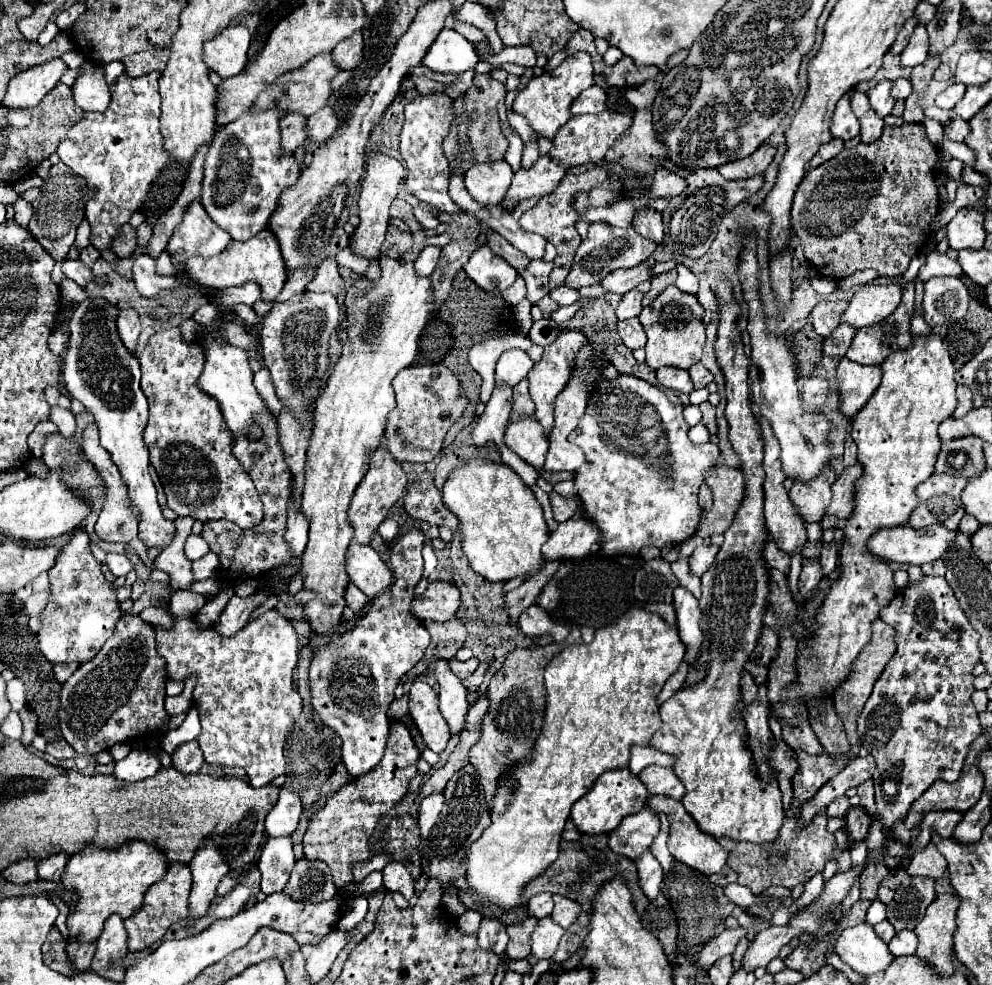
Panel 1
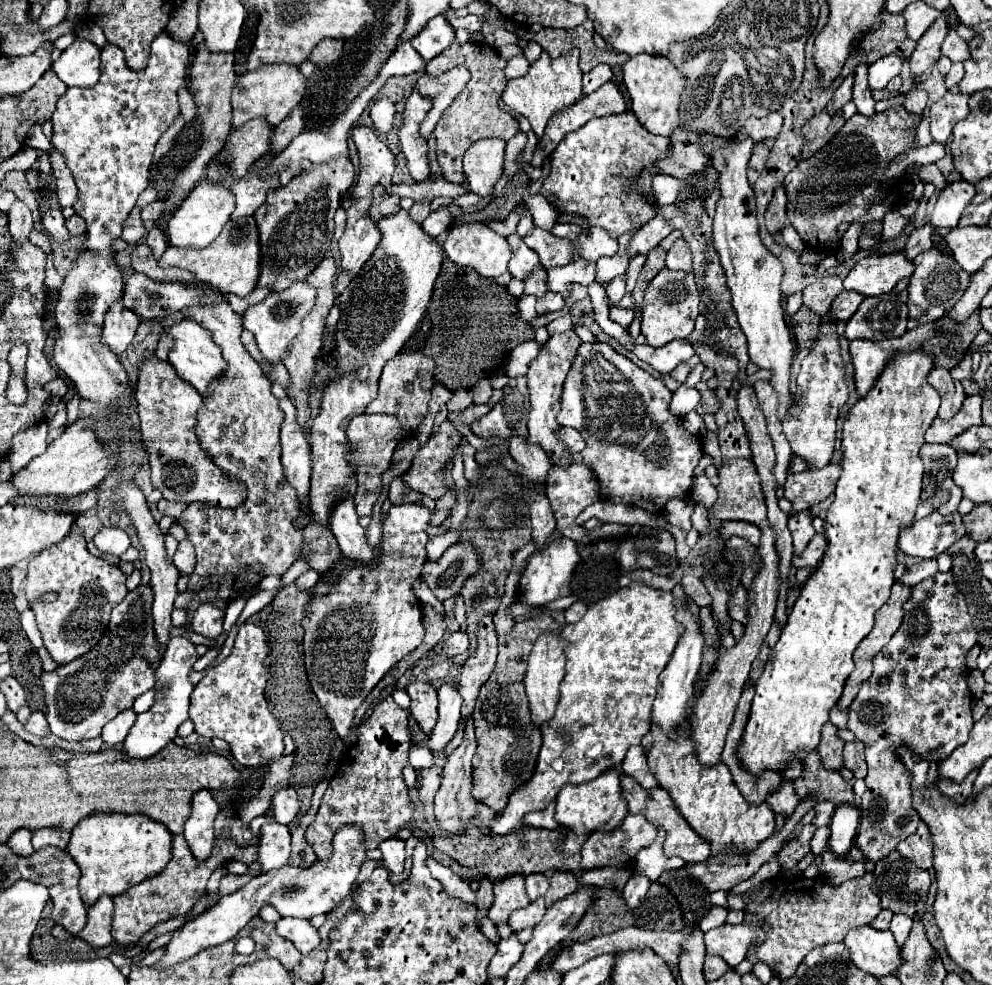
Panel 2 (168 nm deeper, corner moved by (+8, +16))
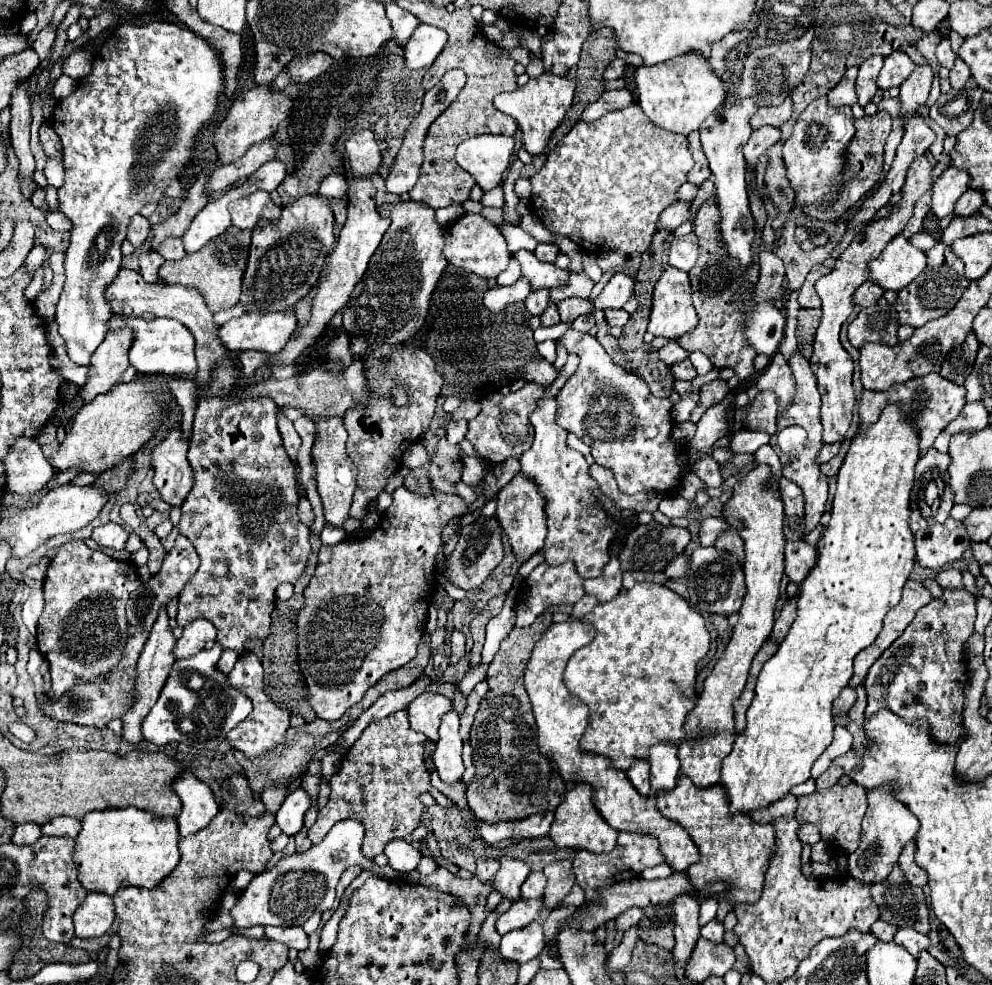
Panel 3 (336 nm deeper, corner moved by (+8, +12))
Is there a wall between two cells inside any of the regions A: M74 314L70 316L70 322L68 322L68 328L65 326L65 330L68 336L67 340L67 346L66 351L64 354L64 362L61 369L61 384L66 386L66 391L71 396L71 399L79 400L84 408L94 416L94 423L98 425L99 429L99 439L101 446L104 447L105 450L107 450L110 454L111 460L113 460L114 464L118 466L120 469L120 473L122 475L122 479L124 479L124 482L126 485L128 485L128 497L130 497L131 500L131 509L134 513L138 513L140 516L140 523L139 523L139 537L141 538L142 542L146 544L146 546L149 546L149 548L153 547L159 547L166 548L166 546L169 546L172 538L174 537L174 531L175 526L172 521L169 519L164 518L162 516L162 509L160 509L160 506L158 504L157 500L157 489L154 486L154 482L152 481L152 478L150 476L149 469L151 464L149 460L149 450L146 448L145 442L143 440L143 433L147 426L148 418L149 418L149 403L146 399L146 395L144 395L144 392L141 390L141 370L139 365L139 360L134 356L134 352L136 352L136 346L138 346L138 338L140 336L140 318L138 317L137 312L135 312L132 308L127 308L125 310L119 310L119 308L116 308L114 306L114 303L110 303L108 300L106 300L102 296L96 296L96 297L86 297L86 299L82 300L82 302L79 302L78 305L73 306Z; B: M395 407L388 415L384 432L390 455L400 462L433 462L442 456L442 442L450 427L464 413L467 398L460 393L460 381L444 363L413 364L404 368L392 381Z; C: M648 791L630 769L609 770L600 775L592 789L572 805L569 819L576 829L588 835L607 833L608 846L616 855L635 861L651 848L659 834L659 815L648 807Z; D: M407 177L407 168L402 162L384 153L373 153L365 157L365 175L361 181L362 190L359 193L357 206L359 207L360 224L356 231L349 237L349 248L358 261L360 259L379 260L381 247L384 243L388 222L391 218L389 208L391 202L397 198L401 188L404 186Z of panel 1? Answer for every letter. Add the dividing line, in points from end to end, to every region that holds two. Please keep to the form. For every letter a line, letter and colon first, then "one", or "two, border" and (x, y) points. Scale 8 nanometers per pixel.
A: two, border (119, 310), (115, 319), (117, 333), (122, 345), (132, 353)
B: one
C: two, border (647, 806), (645, 805), (636, 813), (627, 815), (608, 834)
D: one

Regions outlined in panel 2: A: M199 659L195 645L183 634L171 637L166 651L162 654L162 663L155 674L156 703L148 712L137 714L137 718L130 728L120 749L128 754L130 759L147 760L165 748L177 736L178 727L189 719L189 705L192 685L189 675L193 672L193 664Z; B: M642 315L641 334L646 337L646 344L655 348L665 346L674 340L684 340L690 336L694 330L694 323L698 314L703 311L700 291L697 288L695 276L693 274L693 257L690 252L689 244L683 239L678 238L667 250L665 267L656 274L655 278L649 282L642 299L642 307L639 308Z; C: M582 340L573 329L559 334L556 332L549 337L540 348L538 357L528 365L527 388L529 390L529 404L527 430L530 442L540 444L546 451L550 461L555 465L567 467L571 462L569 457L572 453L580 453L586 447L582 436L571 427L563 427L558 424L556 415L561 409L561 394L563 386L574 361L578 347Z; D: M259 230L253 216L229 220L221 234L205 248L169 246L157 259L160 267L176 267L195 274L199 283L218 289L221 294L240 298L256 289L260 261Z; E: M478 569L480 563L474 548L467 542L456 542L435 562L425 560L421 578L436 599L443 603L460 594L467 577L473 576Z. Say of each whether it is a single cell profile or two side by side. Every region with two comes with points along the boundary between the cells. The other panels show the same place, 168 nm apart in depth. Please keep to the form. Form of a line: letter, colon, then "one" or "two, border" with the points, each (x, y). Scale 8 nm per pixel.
A: one
B: two, border (664, 267), (678, 270), (692, 272)
C: two, border (561, 425), (556, 431), (556, 436), (571, 453)
D: one
E: one

